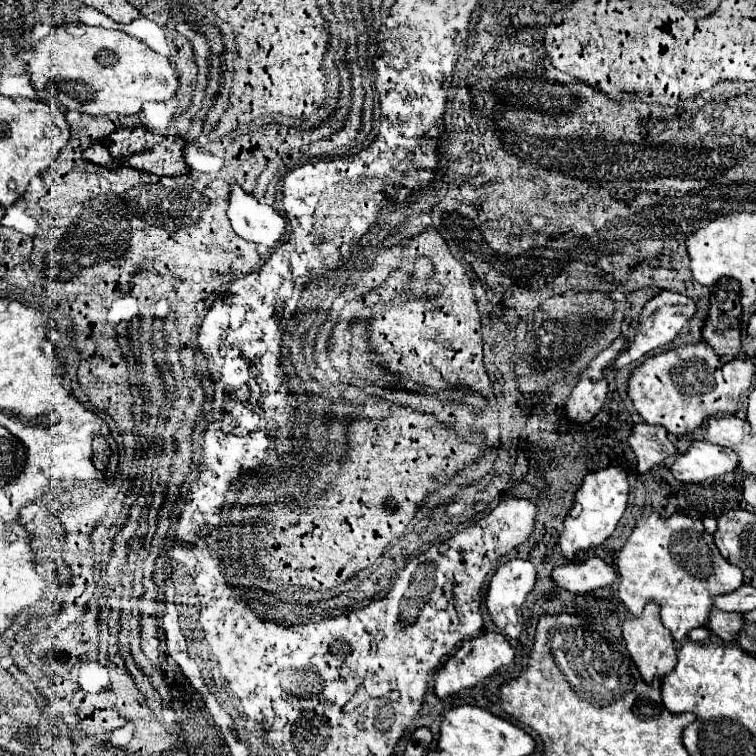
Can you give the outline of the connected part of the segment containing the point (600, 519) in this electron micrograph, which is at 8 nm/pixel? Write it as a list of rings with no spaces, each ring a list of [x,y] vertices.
[[[606,467],[584,477],[584,483],[576,493],[576,501],[580,501],[582,513],[576,519],[566,519],[564,531],[560,535],[560,549],[566,559],[576,557],[580,551],[590,551],[598,547],[616,531],[616,523],[622,519],[628,505],[628,493],[628,475],[620,467]]]

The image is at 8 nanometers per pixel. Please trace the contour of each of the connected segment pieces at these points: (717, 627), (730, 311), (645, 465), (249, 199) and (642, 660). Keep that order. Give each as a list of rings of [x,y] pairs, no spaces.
[[[712,609],[710,611],[710,621],[708,627],[712,629],[712,633],[716,633],[720,639],[724,641],[736,641],[738,633],[744,627],[744,615],[742,613],[726,613],[726,611],[718,611]]]
[[[720,279],[716,287],[712,287],[710,315],[702,331],[704,341],[718,353],[722,363],[738,357],[742,349],[742,305],[740,299],[734,297],[736,289],[740,289],[740,283],[734,279]]]
[[[640,423],[634,425],[632,429],[632,449],[638,459],[638,471],[646,473],[654,465],[662,463],[670,453],[668,453],[668,433],[666,429],[658,425],[648,425]]]
[[[234,185],[230,193],[228,219],[240,237],[270,249],[278,247],[286,233],[286,219],[282,213],[258,201],[238,185]]]
[[[650,601],[644,607],[640,617],[626,619],[624,625],[622,625],[622,635],[624,635],[624,641],[626,641],[626,649],[628,649],[634,665],[640,671],[644,681],[652,683],[654,677],[664,677],[664,675],[668,675],[676,667],[674,639],[672,639],[670,631],[660,621],[660,607],[658,607],[656,601]]]

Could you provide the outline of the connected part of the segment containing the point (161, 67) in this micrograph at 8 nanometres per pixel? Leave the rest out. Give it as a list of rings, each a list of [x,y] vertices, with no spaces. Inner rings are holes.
[[[60,25],[48,37],[36,43],[34,57],[28,63],[30,79],[36,87],[38,99],[46,99],[46,93],[54,97],[68,111],[82,111],[94,117],[118,113],[136,115],[148,101],[166,101],[178,93],[178,75],[168,57],[156,53],[146,43],[130,37],[122,31],[110,31],[90,25]]]

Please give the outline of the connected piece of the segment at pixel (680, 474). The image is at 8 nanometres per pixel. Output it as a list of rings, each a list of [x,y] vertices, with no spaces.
[[[700,439],[694,441],[684,455],[676,457],[672,475],[684,483],[698,483],[736,471],[738,461],[740,459],[738,455],[734,455],[732,449]]]

